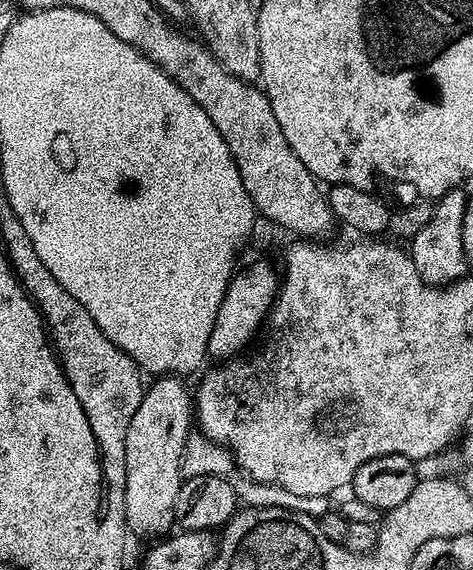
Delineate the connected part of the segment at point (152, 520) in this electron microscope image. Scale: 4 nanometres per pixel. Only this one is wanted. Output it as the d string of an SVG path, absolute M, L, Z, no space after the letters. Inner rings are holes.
M160 375L155 378L156 381L147 386L142 395L142 403L138 403L138 411L134 411L134 419L130 419L130 427L126 431L126 495L124 496L124 524L129 534L137 533L140 537L159 538L161 535L167 534L173 528L174 518L176 516L176 500L178 499L178 491L182 484L180 475L180 464L182 463L182 455L186 447L186 439L190 430L194 425L194 397L183 385L181 378L176 375Z

